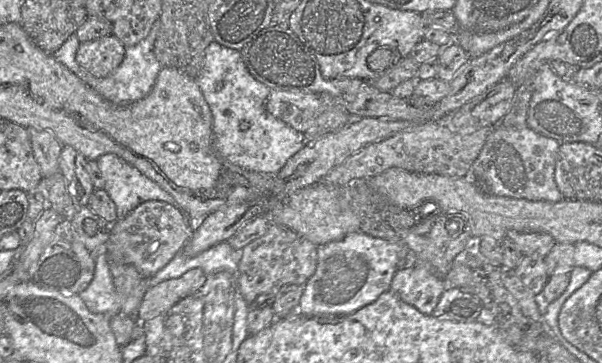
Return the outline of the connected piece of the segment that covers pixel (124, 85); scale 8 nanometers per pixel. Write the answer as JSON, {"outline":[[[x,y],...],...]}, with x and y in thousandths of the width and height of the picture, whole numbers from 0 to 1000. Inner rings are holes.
{"outline":[[[266,47],[257,58],[249,88],[238,110],[223,127],[209,129],[208,154],[201,176],[184,207],[173,215],[156,212],[126,168],[126,146],[133,124],[126,91],[118,94],[86,152],[171,270],[189,287],[209,289],[243,267],[251,253],[269,190],[269,179],[256,152],[256,116],[264,80]]]}

